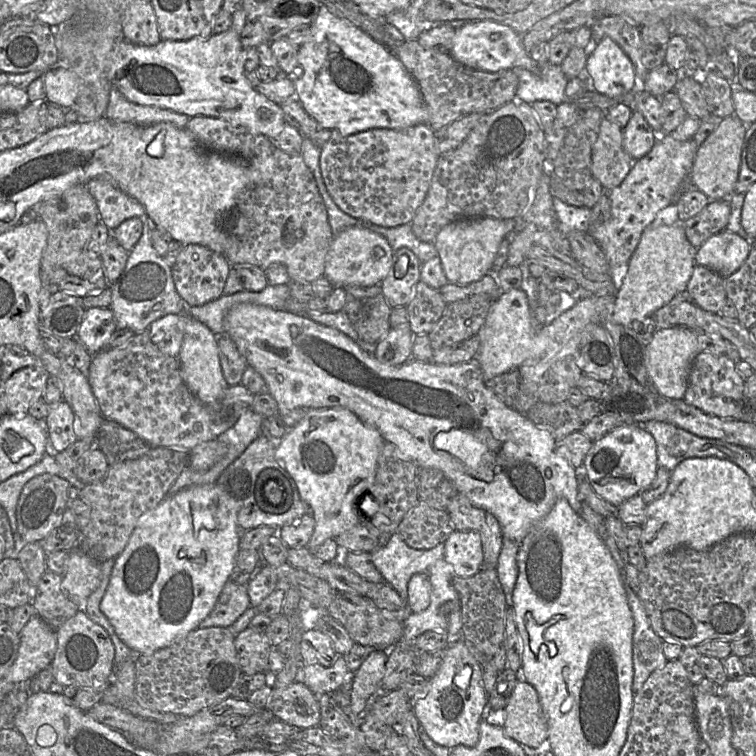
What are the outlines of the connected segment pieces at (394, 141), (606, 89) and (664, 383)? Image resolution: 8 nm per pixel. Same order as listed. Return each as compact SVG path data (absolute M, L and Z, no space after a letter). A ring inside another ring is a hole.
M418 124L412 127L398 130L382 128L371 129L347 137L342 136L337 130L331 130L329 140L321 147L320 167L325 186L339 209L353 218L367 221L378 226L392 228L411 223L417 209L421 206L427 195L439 158L440 156L437 150L434 131L426 124Z
M605 37L587 54L585 73L593 82L593 90L610 98L618 98L637 86L635 66L624 50Z
M683 326L657 329L646 346L645 365L655 390L670 399L683 399L691 365L700 353L697 335Z

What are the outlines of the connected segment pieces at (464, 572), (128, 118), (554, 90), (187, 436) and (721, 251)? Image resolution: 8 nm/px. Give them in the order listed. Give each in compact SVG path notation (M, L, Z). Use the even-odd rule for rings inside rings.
M454 530L444 545L445 560L453 566L456 575L471 577L482 569L484 551L477 531Z
M112 87L105 116L112 121L151 125L168 122L178 128L185 128L189 116L169 109L136 104L126 99L121 92Z
M549 62L540 67L539 74L527 69L512 68L518 77L516 100L533 104L537 101L550 101L556 106L570 99L565 94L568 82L560 65Z
M148 328L135 334L121 347L105 348L95 354L87 378L104 418L132 430L151 447L179 448L188 451L202 442L216 439L231 428L243 410L251 407L255 395L242 384L237 384L228 385L221 399L215 403L207 404L200 401L186 386L178 357L163 353L153 344Z
M724 230L712 235L696 250L695 262L728 277L747 259L751 245L736 233Z

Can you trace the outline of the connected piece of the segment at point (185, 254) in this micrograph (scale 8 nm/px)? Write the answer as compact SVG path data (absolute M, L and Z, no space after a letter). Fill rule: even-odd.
M182 245L172 268L175 289L187 307L200 306L219 298L230 270L230 263L224 255L199 245Z

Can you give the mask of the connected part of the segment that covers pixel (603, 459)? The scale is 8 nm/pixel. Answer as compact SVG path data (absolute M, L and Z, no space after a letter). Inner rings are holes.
M622 424L593 442L583 463L583 476L605 501L620 506L647 489L658 469L656 442L640 424Z

